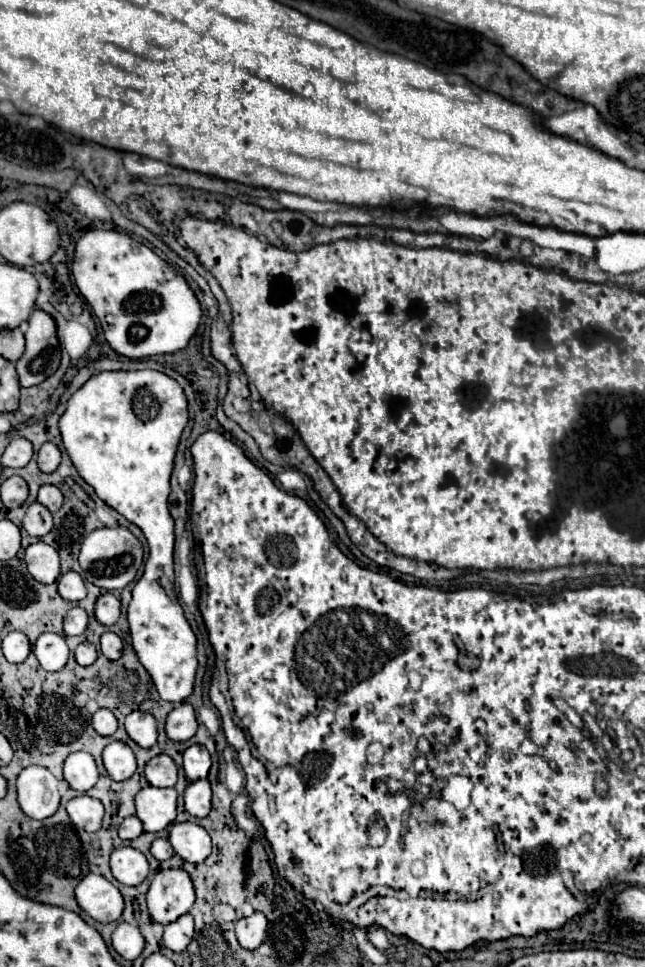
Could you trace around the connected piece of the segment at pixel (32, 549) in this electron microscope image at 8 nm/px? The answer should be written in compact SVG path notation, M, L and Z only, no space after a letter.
M37 541L25 549L25 563L27 571L39 583L55 583L59 577L59 555L43 541Z

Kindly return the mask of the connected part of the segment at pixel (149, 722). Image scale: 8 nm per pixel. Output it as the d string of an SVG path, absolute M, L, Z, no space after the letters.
M133 711L125 719L127 735L143 749L149 749L157 743L157 723L149 713Z

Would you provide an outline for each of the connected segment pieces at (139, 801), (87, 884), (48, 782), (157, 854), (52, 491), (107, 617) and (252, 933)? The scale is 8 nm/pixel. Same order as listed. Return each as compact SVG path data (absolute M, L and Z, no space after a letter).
M143 787L135 797L137 817L143 823L143 831L163 831L175 821L177 815L177 793L175 789Z
M89 873L75 889L79 907L99 923L117 921L123 913L123 897L103 875Z
M25 767L17 777L17 801L31 819L47 819L59 807L59 781L45 767Z
M155 839L151 843L151 853L153 853L153 857L157 861L165 861L165 859L173 857L173 847L171 847L171 843L167 839Z
M43 485L43 487L39 489L37 501L39 501L43 507L47 507L51 513L57 513L59 507L63 505L63 495L61 495L61 491L59 491L55 485Z
M105 593L95 603L95 617L101 625L113 625L121 615L121 603L111 593Z
M253 913L251 917L239 919L235 923L235 933L239 939L239 945L243 949L257 949L267 933L267 919L263 913Z

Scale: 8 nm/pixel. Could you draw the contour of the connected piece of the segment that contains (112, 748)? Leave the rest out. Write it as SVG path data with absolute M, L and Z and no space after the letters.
M113 741L103 749L103 765L113 781L127 781L137 769L133 751L121 741Z

